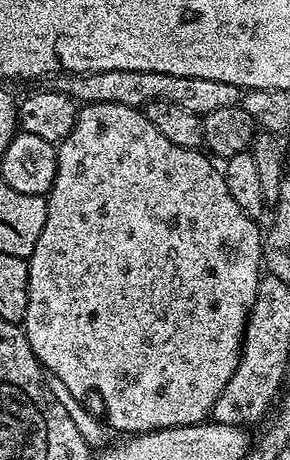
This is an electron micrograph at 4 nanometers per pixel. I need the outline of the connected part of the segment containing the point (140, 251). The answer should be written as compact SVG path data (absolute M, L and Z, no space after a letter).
M121 103L83 105L75 114L71 134L58 142L57 148L57 175L50 193L46 194L45 227L41 227L41 239L37 239L37 247L33 247L27 263L29 307L21 324L27 332L29 347L33 347L33 355L47 373L55 373L57 379L69 387L74 397L83 399L88 393L99 395L104 401L102 416L119 435L198 425L208 420L221 391L225 391L225 383L233 379L233 371L237 371L243 350L247 313L257 295L263 265L265 237L262 232L259 234L260 222L237 207L233 195L229 195L229 187L225 187L222 172L206 152L169 143L169 139L165 139L165 135L149 123L146 112L133 107L125 107Z

